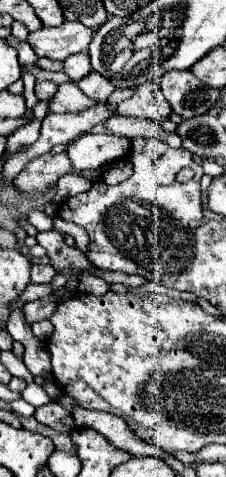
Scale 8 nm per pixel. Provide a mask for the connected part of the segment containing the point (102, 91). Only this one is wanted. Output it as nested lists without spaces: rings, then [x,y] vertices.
[[[89,72],[85,78],[81,78],[77,82],[77,86],[85,96],[89,96],[89,98],[93,98],[97,102],[107,102],[109,94],[115,90],[113,84],[107,78],[103,78],[101,74],[97,74],[97,72]]]

